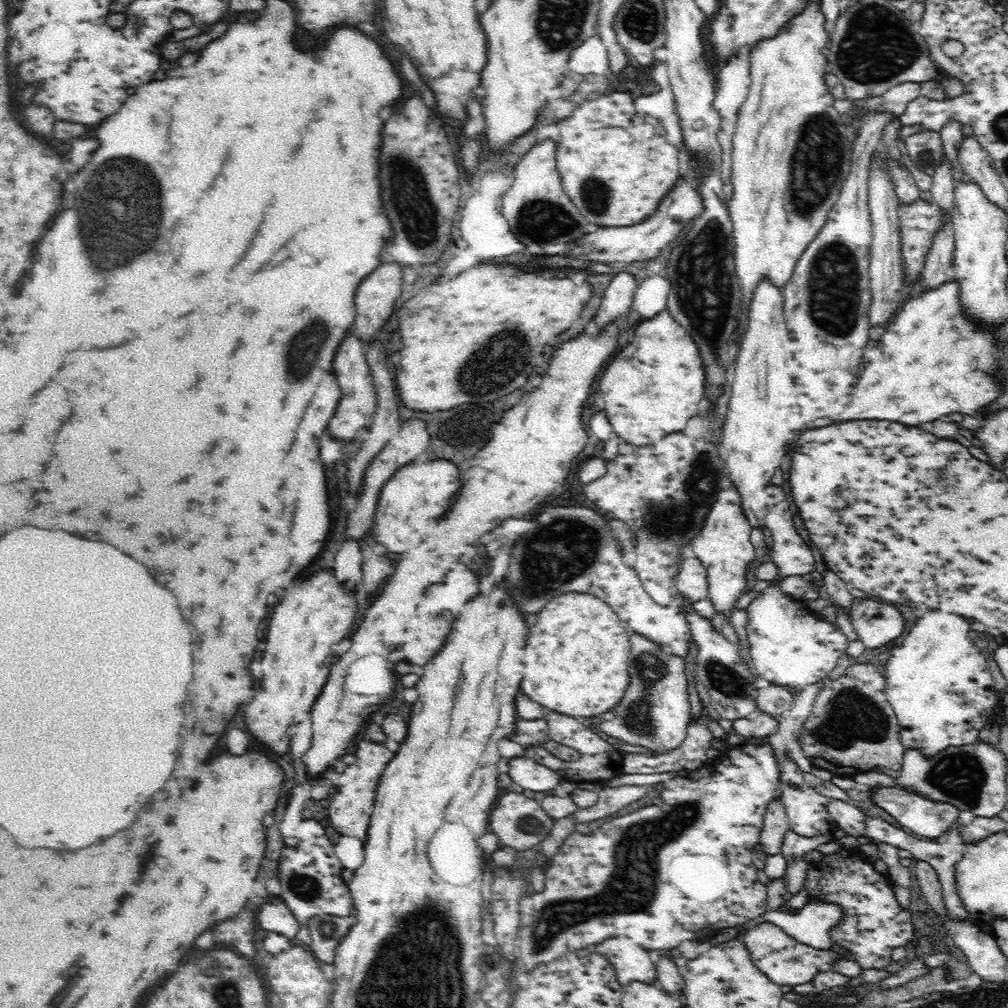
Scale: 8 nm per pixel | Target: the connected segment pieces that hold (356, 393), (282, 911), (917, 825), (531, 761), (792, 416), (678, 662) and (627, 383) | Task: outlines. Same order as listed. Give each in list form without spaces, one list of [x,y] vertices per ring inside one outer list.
[[[348,333],[347,336],[348,338],[344,338],[340,348],[336,350],[336,356],[334,356],[334,362],[332,362],[334,374],[338,378],[342,392],[340,392],[340,400],[336,405],[336,412],[334,412],[334,416],[330,418],[330,424],[328,424],[328,434],[334,440],[342,440],[342,442],[354,438],[358,430],[364,430],[370,424],[376,410],[376,389],[369,366],[366,364],[365,350],[367,343],[355,334]]]
[[[276,896],[271,898],[271,902],[259,906],[259,909],[255,912],[255,919],[259,927],[266,931],[271,930],[283,934],[288,939],[295,937],[301,925],[293,917],[284,901]]]
[[[882,787],[870,788],[870,801],[883,808],[890,816],[893,816],[902,826],[908,830],[916,832],[917,835],[928,837],[932,840],[938,840],[939,835],[948,834],[954,828],[957,828],[954,822],[958,818],[958,808],[948,802],[930,801],[916,793],[912,793],[902,787]]]
[[[532,755],[513,757],[509,761],[509,776],[518,786],[534,792],[560,790],[561,776]]]
[[[762,279],[756,286],[754,287],[754,291],[752,292],[752,299],[750,305],[748,306],[748,324],[745,328],[745,331],[741,335],[741,339],[738,343],[738,354],[736,354],[736,360],[730,367],[730,373],[728,374],[728,384],[727,388],[729,389],[729,399],[725,408],[725,412],[723,413],[723,421],[721,422],[721,431],[719,432],[719,457],[722,458],[725,462],[725,467],[728,469],[728,472],[732,474],[732,482],[733,485],[736,486],[736,490],[740,492],[740,498],[742,498],[742,508],[744,511],[744,515],[748,519],[750,526],[760,528],[767,527],[765,524],[765,514],[766,514],[766,500],[768,500],[768,494],[764,492],[766,490],[766,484],[770,484],[770,480],[772,480],[773,474],[776,472],[776,468],[786,460],[786,446],[788,446],[788,442],[790,442],[790,436],[796,436],[796,432],[798,430],[802,430],[804,426],[800,426],[800,428],[794,428],[794,424],[792,422],[796,422],[796,418],[798,418],[798,412],[800,412],[800,406],[798,406],[798,390],[796,390],[796,386],[794,386],[794,382],[792,382],[792,376],[788,374],[788,370],[786,370],[786,364],[784,364],[784,356],[792,356],[792,344],[790,344],[790,333],[788,327],[785,323],[784,313],[783,313],[783,294],[776,285],[773,285],[770,280]]]
[[[629,631],[628,666],[630,666],[630,684],[626,688],[624,698],[612,710],[614,718],[600,724],[600,730],[609,736],[623,740],[628,744],[645,746],[651,750],[648,755],[659,755],[678,748],[687,737],[687,726],[692,724],[690,718],[690,703],[687,692],[688,681],[684,674],[684,658],[668,652],[666,645],[660,645],[640,633]]]
[[[666,309],[635,327],[634,342],[616,352],[604,376],[598,378],[598,394],[602,394],[612,430],[624,442],[640,446],[651,445],[660,440],[660,436],[684,428],[684,424],[702,410],[699,404],[700,364],[696,364],[696,358],[701,358],[685,328]]]

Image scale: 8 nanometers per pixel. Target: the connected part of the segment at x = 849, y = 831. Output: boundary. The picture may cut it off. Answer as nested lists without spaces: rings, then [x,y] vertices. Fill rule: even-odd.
[[[832,799],[831,803],[826,805],[826,810],[837,822],[837,826],[843,830],[845,841],[856,843],[867,841],[863,823],[866,811],[863,806],[854,806],[842,800]]]

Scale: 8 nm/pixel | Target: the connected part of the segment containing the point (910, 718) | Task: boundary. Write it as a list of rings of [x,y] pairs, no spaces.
[[[930,609],[912,622],[902,640],[890,650],[890,658],[884,666],[884,696],[888,697],[887,702],[899,724],[899,742],[906,748],[919,750],[924,756],[934,756],[948,747],[975,743],[978,741],[976,733],[993,723],[1001,694],[996,690],[985,656],[968,636],[970,631],[970,620]]]

